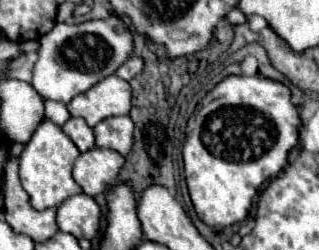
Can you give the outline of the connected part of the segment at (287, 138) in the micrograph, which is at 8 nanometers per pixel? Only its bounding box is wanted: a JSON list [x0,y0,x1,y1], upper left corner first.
[182,76,302,228]

